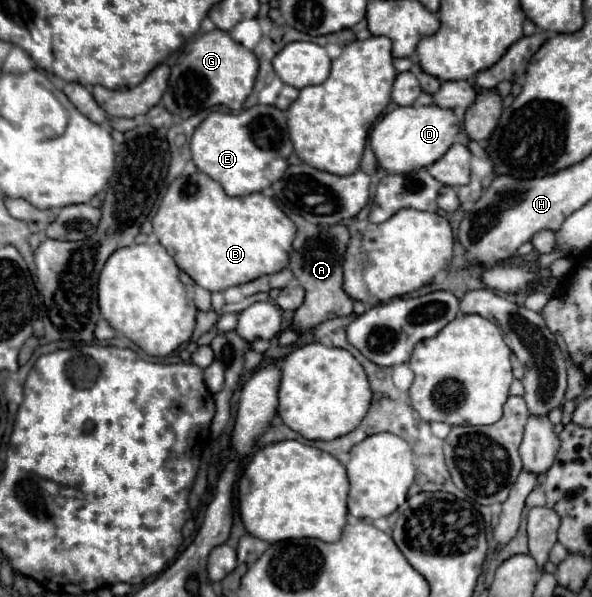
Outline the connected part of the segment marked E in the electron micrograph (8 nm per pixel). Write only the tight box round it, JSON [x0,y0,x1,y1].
[190,105,292,197]

